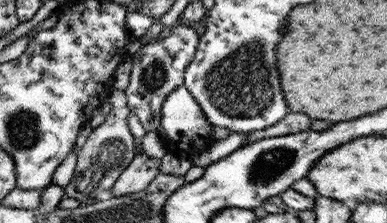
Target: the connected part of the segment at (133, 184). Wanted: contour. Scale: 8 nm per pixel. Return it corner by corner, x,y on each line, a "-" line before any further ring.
141,151
130,161
128,167
112,186
114,197
130,195
146,189
150,182
160,174
159,161

